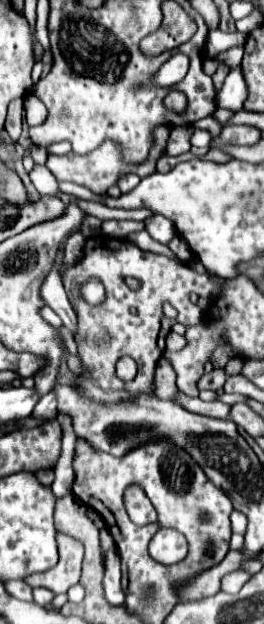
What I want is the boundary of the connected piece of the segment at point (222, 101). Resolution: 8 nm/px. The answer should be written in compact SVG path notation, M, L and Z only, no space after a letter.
M231 69L221 91L215 95L215 107L229 109L229 111L241 111L245 103L245 83L239 69Z

